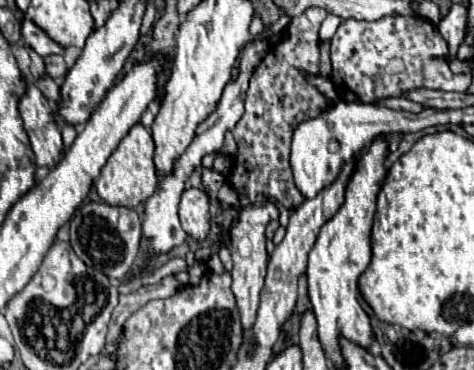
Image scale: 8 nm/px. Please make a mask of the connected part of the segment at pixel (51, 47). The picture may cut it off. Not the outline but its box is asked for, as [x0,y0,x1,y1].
[22,20,64,56]

